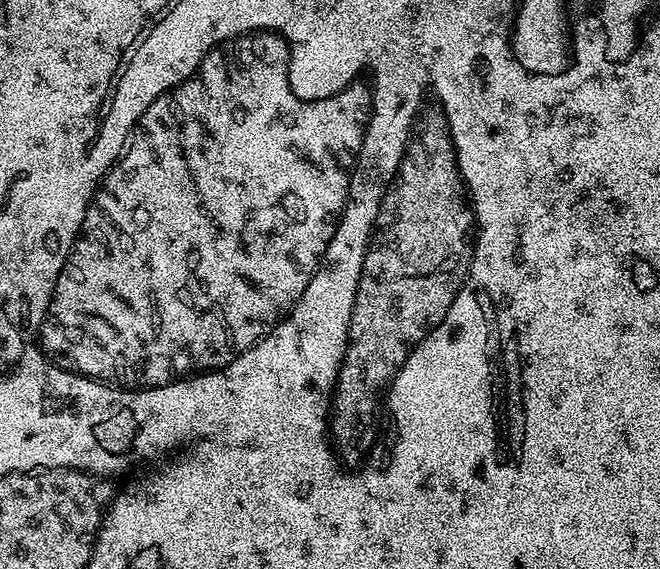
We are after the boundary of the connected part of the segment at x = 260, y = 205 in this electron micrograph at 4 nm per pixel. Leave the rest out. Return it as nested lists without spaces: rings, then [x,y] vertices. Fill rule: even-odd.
[[[249,32],[247,36],[238,36],[234,40],[226,40],[218,47],[209,50],[206,58],[200,63],[200,69],[189,80],[182,81],[177,88],[172,89],[170,92],[164,92],[144,111],[142,118],[132,129],[127,145],[124,151],[120,153],[120,159],[112,165],[112,169],[102,181],[102,187],[92,197],[92,202],[88,205],[84,221],[80,227],[80,235],[72,244],[72,252],[68,256],[68,261],[64,263],[64,271],[58,274],[58,282],[52,291],[52,302],[48,306],[48,313],[44,315],[44,320],[40,324],[38,333],[40,351],[57,368],[63,368],[65,372],[74,372],[78,376],[89,376],[92,380],[111,384],[120,390],[139,390],[167,386],[177,378],[184,378],[189,374],[203,374],[225,368],[227,364],[237,360],[242,352],[245,352],[248,348],[253,348],[258,341],[263,340],[302,298],[306,286],[310,286],[310,278],[316,273],[316,269],[320,267],[324,255],[328,253],[328,247],[336,233],[336,225],[340,217],[345,215],[344,203],[347,202],[348,196],[350,200],[350,176],[348,180],[350,154],[354,154],[354,150],[360,145],[360,128],[364,125],[365,114],[368,113],[368,95],[365,94],[364,88],[352,88],[352,92],[344,92],[344,96],[339,96],[337,100],[328,100],[325,104],[296,104],[295,98],[288,92],[288,83],[284,81],[284,60],[289,54],[288,43],[281,36],[277,36],[275,32]],[[112,308],[124,308],[124,312],[164,312],[164,316],[144,316],[144,320],[136,320],[136,324],[128,324],[128,320],[112,320],[112,316],[108,316],[108,312],[112,312]],[[92,312],[104,312],[104,316],[108,316],[108,320],[80,320],[80,316],[92,316]]]

